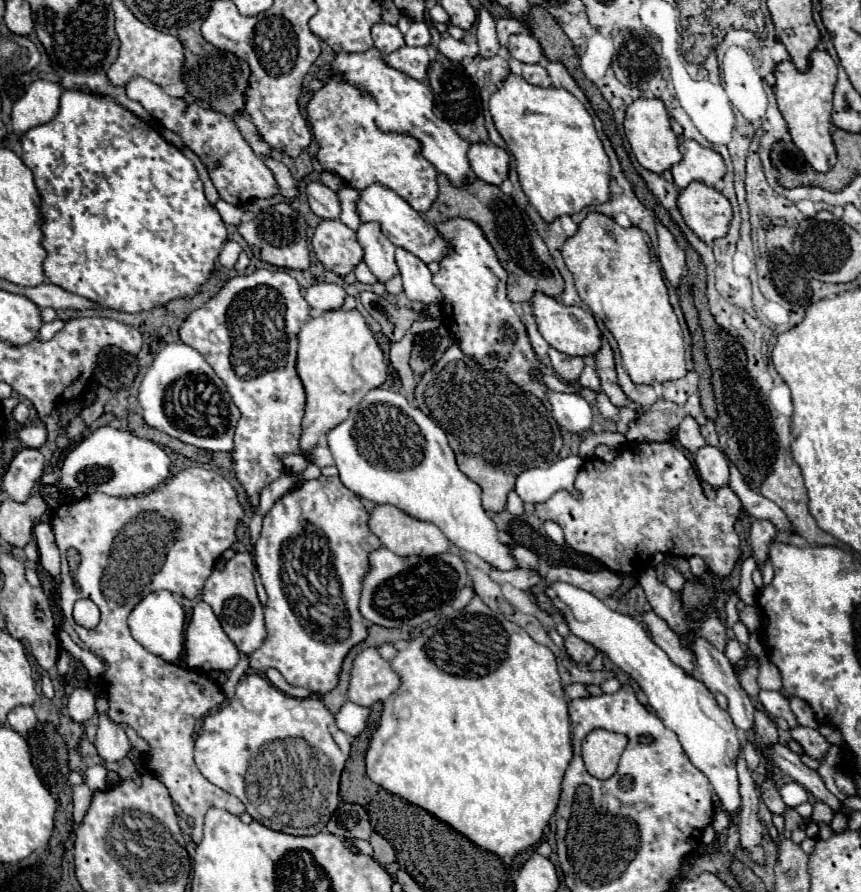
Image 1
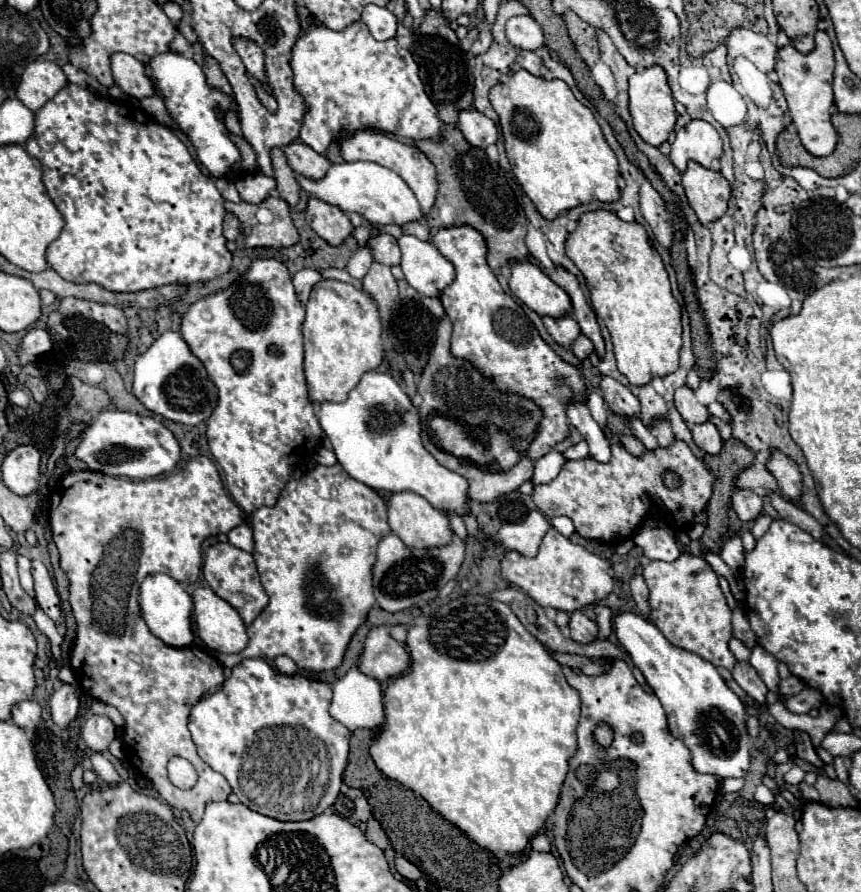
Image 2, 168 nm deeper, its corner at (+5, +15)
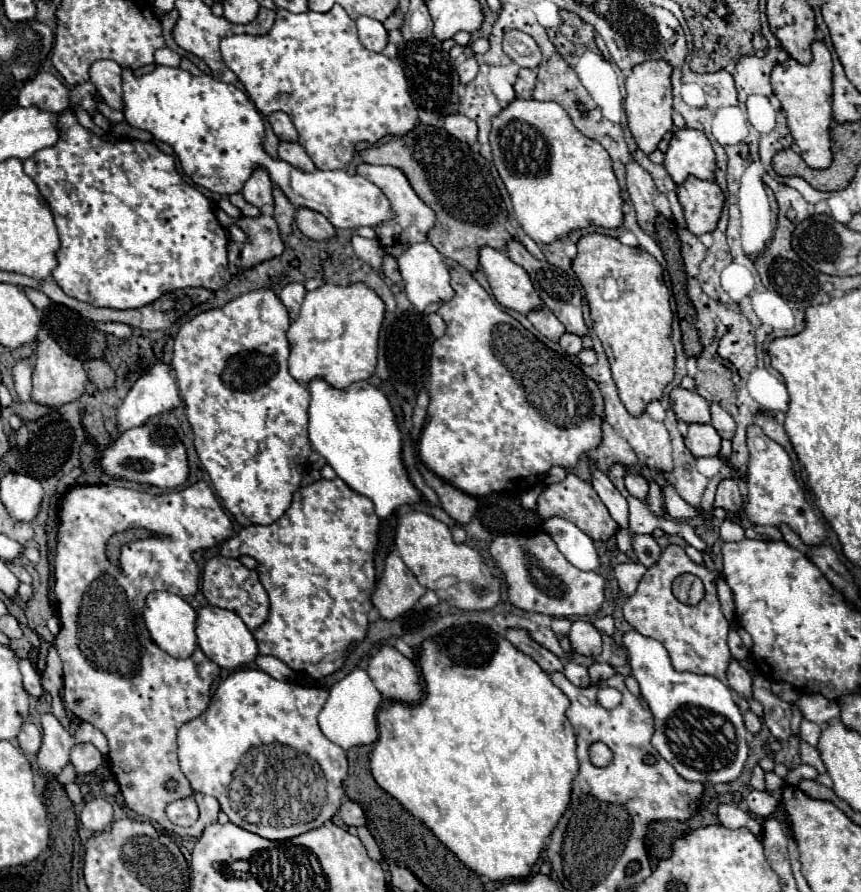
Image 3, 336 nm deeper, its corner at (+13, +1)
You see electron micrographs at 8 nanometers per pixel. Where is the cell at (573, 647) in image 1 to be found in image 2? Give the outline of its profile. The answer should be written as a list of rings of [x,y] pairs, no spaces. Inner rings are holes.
[[[575,611],[571,615],[571,621],[569,621],[569,631],[571,631],[571,639],[573,641],[585,645],[585,643],[595,641],[595,637],[597,637],[597,623],[593,623],[581,611]]]

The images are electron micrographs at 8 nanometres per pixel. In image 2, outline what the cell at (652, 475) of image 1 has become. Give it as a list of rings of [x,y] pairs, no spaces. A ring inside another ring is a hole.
[[[679,439],[669,447],[647,449],[639,457],[631,455],[623,445],[613,443],[609,463],[599,463],[593,457],[567,461],[559,477],[547,485],[533,487],[531,497],[537,509],[549,519],[559,515],[569,517],[581,537],[617,545],[633,537],[649,515],[669,519],[677,529],[689,529],[697,523],[707,525],[707,505],[715,481],[711,469]],[[665,471],[675,471],[681,477],[681,485],[669,489],[663,481]]]

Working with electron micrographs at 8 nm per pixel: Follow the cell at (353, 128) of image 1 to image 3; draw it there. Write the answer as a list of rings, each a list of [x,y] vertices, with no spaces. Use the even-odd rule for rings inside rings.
[[[361,163],[357,167],[357,173],[363,175],[365,179],[369,179],[371,183],[375,183],[383,193],[385,197],[389,199],[391,203],[391,209],[393,209],[393,219],[391,219],[391,225],[379,225],[375,231],[379,235],[379,243],[381,247],[385,249],[387,255],[391,257],[399,257],[405,249],[409,249],[411,245],[415,243],[421,243],[421,241],[427,241],[427,233],[429,229],[435,225],[435,213],[417,197],[417,193],[411,189],[407,177],[395,169],[395,167],[381,167],[381,165],[367,165],[367,163]]]

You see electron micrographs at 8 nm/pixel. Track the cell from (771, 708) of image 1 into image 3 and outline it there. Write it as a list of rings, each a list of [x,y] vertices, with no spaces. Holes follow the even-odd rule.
[[[805,693],[805,695],[799,697],[797,707],[801,709],[803,717],[807,717],[809,721],[813,721],[817,725],[829,723],[831,719],[837,719],[841,715],[839,703],[837,701],[829,701],[823,695],[809,695],[809,693]]]

